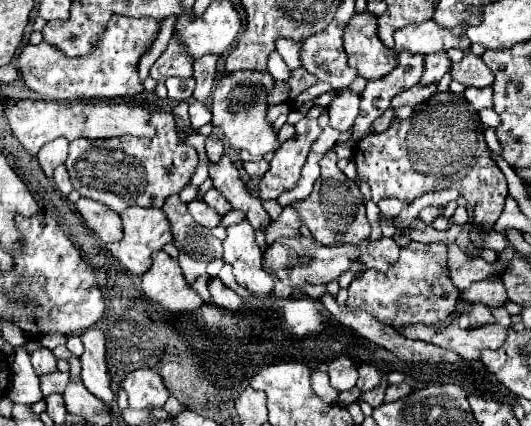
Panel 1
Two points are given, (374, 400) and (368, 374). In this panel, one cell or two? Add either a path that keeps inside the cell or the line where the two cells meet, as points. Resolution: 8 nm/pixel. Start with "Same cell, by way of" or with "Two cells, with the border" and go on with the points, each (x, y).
Two cells, with the border (363, 392), (368, 392), (369, 390), (374, 390), (375, 388), (377, 388), (377, 386), (381, 384), (383, 376)

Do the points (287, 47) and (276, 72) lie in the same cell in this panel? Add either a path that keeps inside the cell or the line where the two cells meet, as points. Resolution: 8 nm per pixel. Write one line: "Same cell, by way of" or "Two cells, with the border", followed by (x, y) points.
Two cells, with the border (276, 50), (277, 52), (279, 52), (279, 54), (281, 54), (283, 60), (285, 61), (285, 64), (287, 64), (289, 70), (291, 71)

